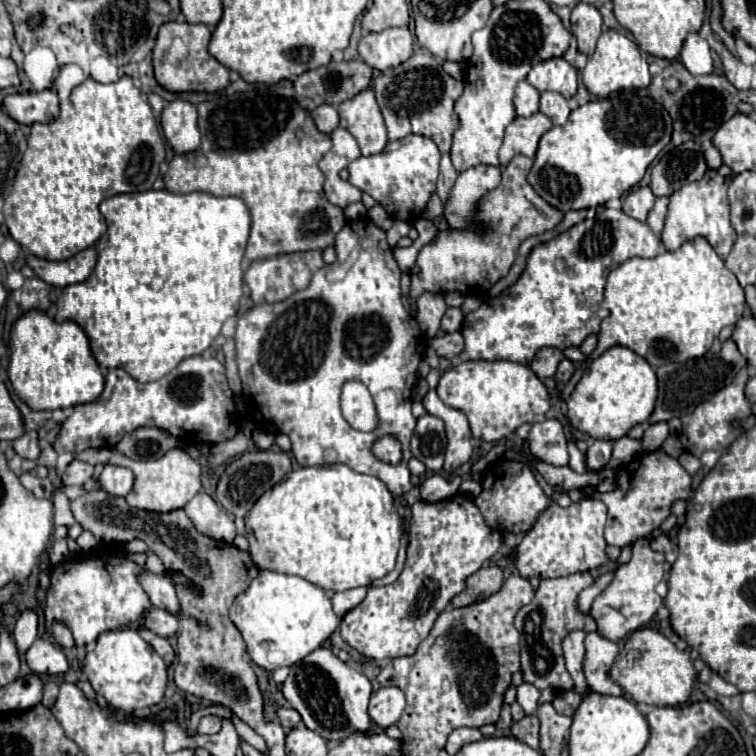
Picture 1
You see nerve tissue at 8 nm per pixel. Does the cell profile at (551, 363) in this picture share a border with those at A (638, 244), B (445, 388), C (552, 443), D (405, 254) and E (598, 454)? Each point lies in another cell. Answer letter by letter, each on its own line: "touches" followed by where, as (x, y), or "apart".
A: touches (544, 347)
B: touches (535, 373)
C: apart
D: apart
E: apart

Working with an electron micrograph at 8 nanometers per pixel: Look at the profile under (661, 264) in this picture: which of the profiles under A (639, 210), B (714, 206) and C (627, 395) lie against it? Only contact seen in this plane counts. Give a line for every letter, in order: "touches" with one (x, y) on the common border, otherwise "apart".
A: apart
B: touches (696, 237)
C: touches (629, 349)

